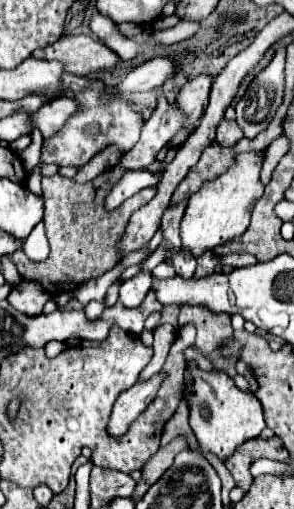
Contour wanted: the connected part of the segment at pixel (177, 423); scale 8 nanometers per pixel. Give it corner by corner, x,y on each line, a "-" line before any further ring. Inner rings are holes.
182,400
182,404
178,406
176,414
172,416
172,420
166,424
164,428
164,434
162,434
162,444
168,444
172,438
176,438
178,434
190,434
190,446
192,450
196,448
196,438
192,436
192,430
188,426
188,414
190,414
190,408
188,408
188,400

